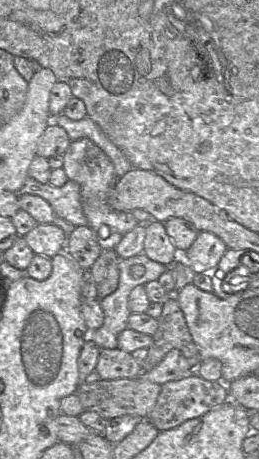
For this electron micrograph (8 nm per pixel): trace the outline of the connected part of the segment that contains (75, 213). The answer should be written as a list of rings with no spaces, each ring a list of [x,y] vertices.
[[[28,176],[20,193],[37,195],[46,200],[56,215],[53,224],[61,228],[67,236],[75,227],[88,226],[82,209],[80,186],[72,180],[61,187],[55,187]]]

